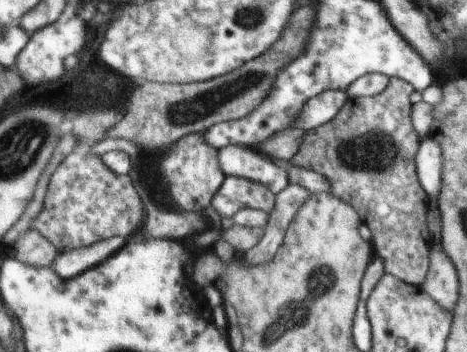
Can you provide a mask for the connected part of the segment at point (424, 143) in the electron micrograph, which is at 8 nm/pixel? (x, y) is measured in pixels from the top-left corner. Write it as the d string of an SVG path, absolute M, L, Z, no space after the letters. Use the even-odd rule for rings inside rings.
M429 135L420 139L415 153L415 172L427 200L436 202L441 192L441 147Z

